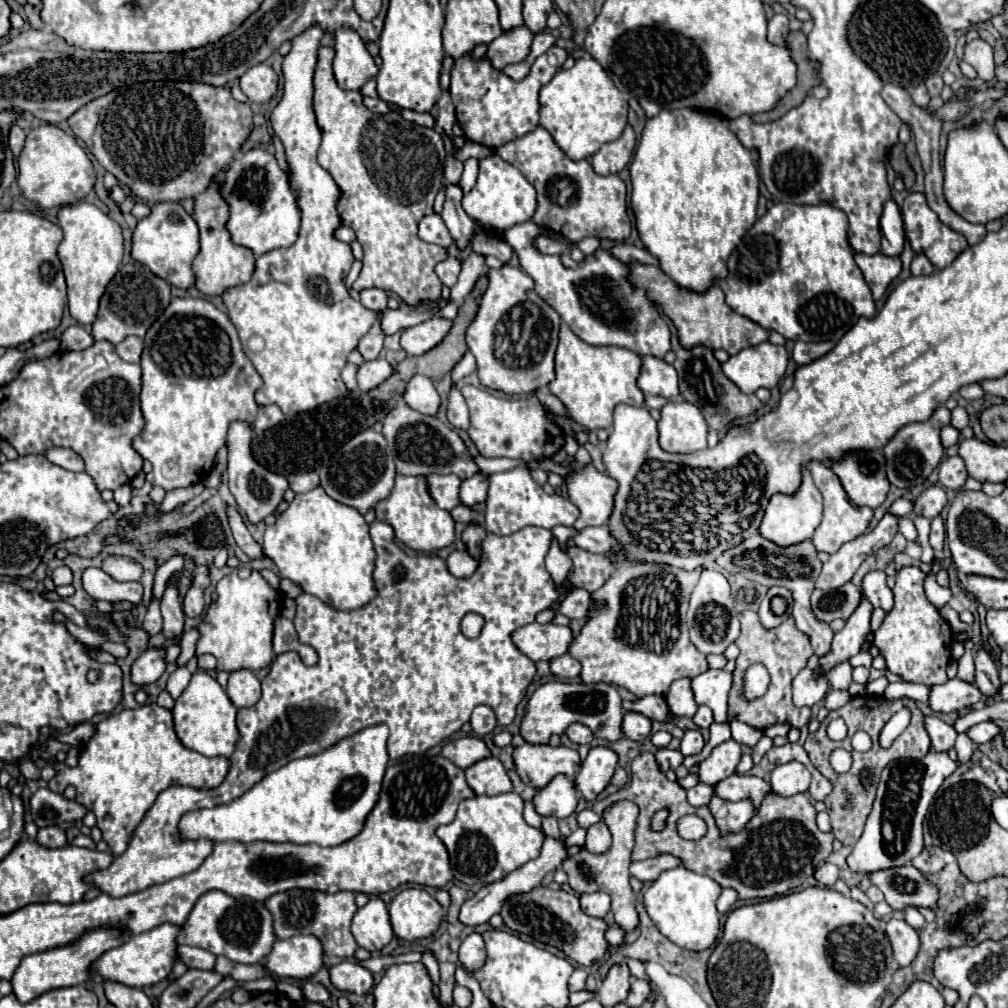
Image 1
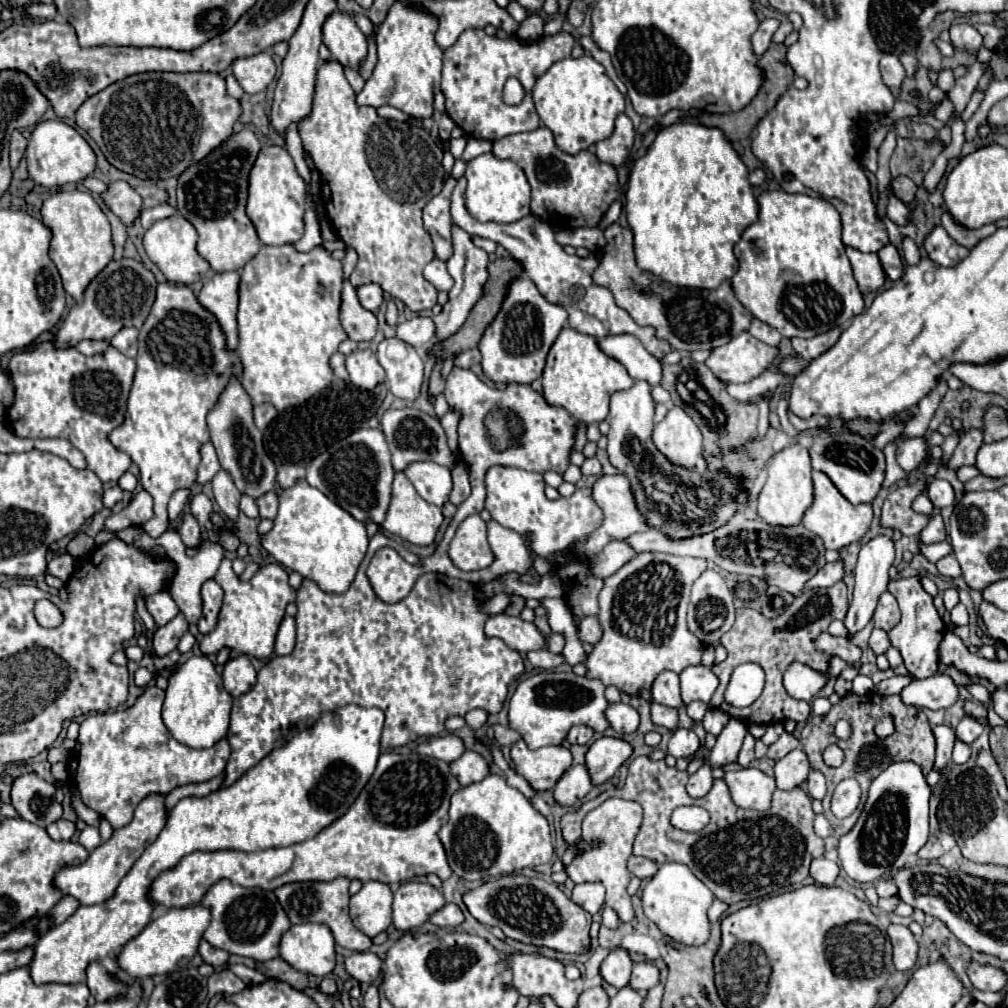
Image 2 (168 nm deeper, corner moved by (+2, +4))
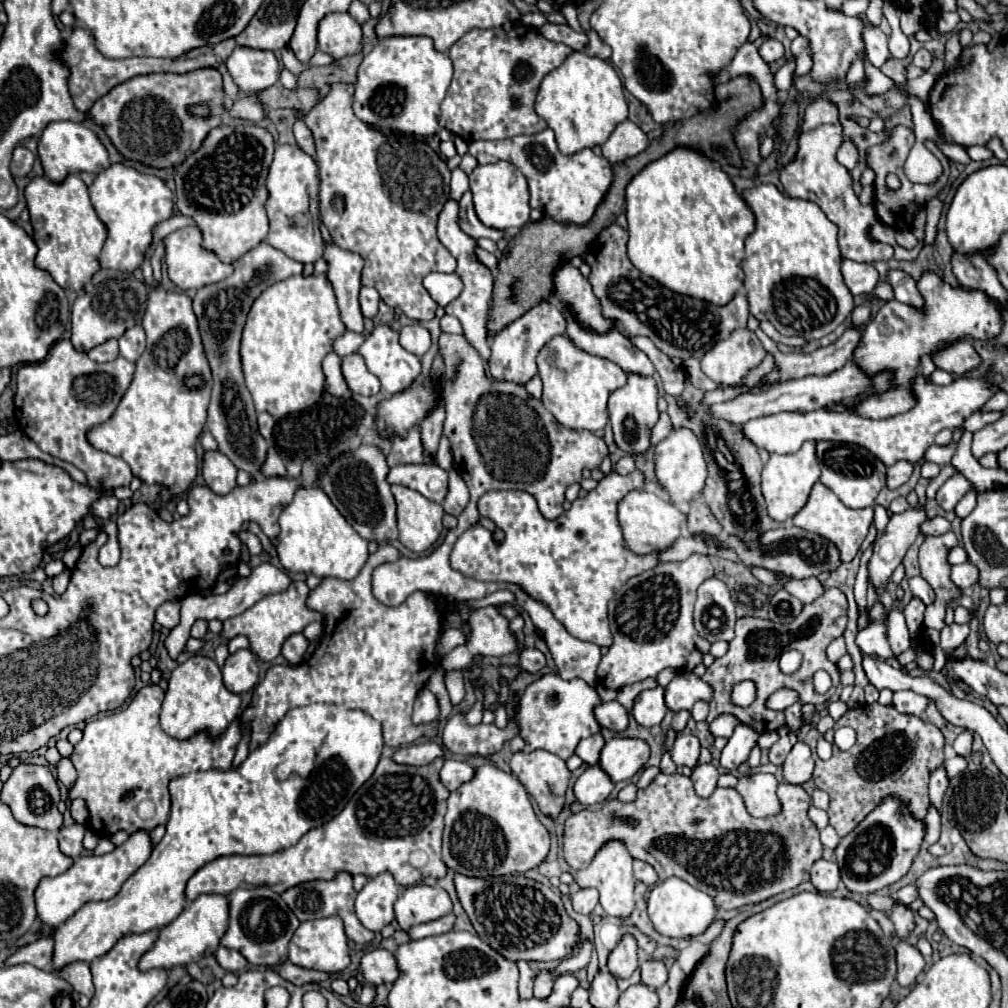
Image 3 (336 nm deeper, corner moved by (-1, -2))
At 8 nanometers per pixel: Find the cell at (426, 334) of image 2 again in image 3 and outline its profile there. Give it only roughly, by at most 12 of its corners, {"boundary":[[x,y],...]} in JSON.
{"boundary":[[407,325],[399,343],[423,357],[431,347],[431,335],[423,325]]}

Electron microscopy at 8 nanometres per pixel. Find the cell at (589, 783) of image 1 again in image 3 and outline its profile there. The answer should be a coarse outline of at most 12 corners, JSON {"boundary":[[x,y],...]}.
{"boundary":[[641,739],[605,743],[599,767],[613,783],[633,777],[649,759]]}

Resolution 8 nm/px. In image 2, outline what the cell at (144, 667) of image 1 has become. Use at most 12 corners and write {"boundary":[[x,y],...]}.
{"boundary":[[182,613],[158,627],[152,639],[156,657],[178,647],[180,637],[188,631]]}

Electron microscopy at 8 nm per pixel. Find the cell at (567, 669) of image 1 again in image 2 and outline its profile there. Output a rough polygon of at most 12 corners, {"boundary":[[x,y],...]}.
{"boundary":[[548,649],[526,653],[534,667],[554,669],[564,663],[562,655]]}

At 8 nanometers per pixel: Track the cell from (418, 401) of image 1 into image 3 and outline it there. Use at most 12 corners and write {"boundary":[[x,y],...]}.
{"boundary":[[377,325],[359,347],[381,387],[397,395],[421,375],[399,335]]}

